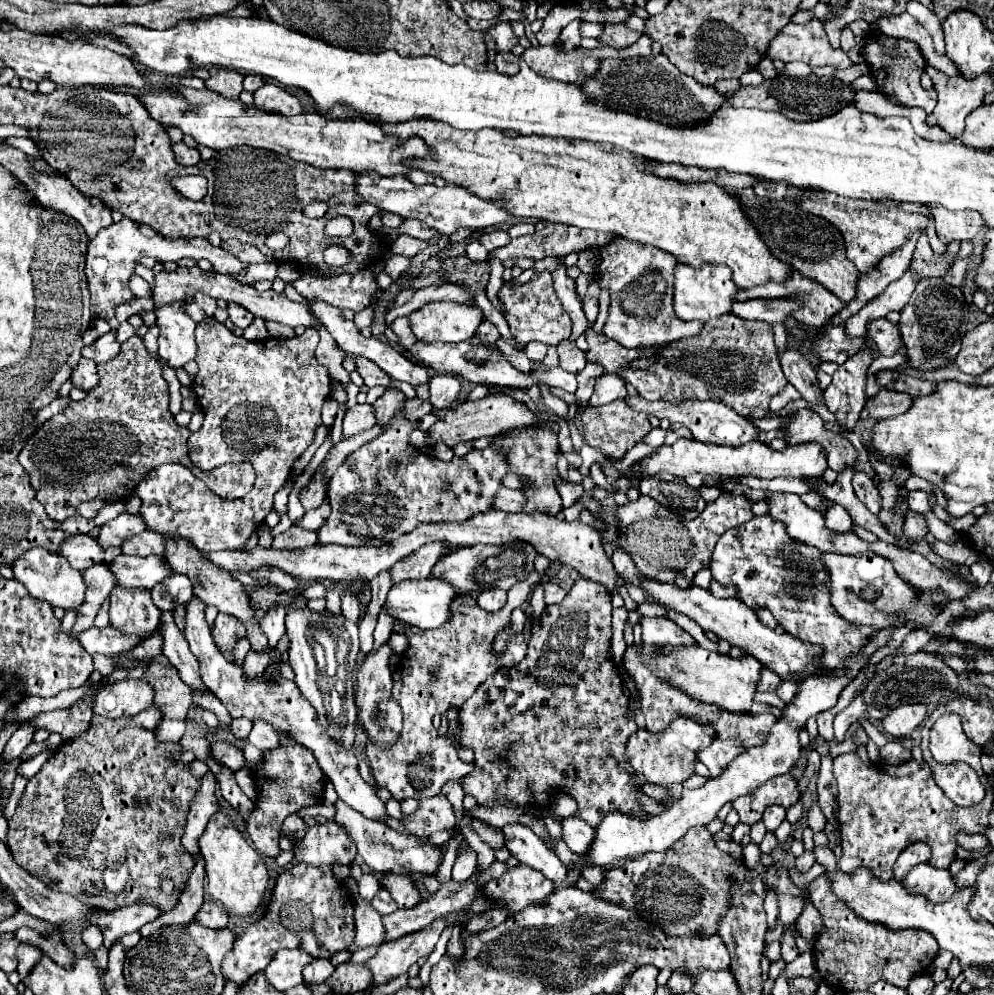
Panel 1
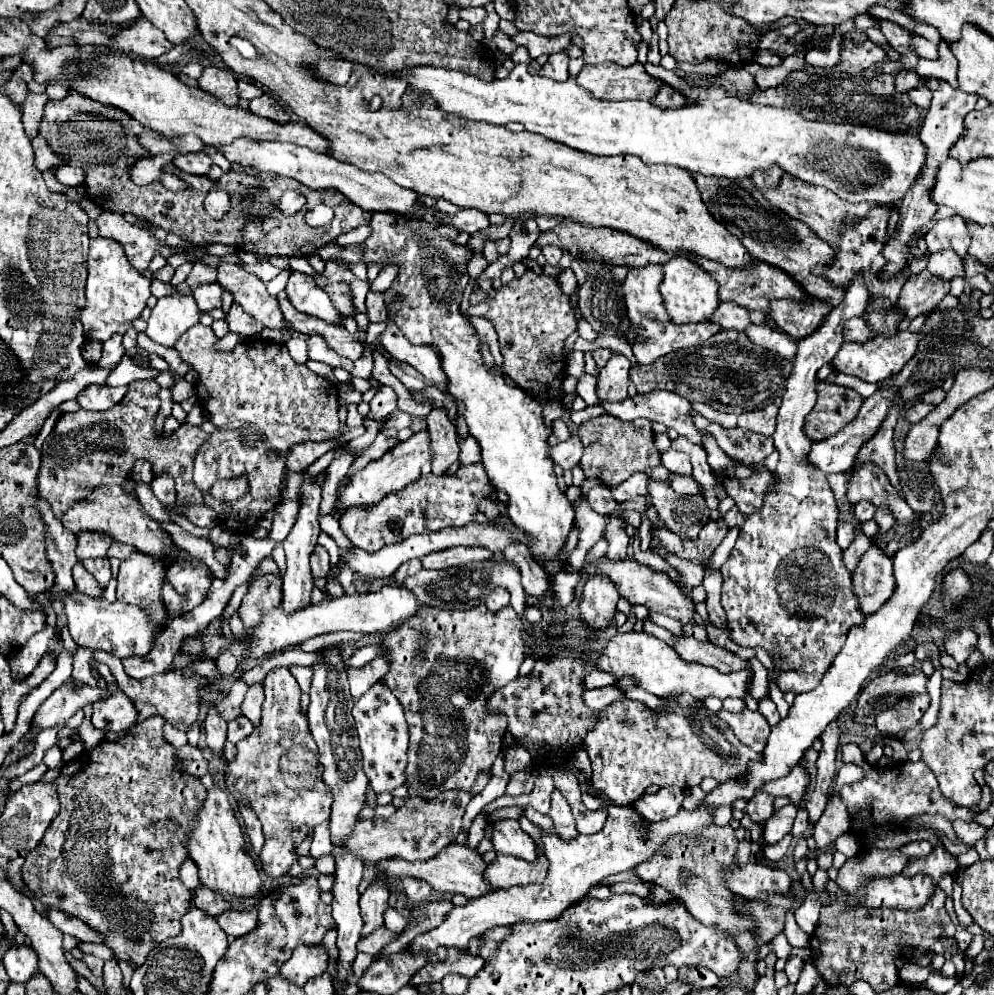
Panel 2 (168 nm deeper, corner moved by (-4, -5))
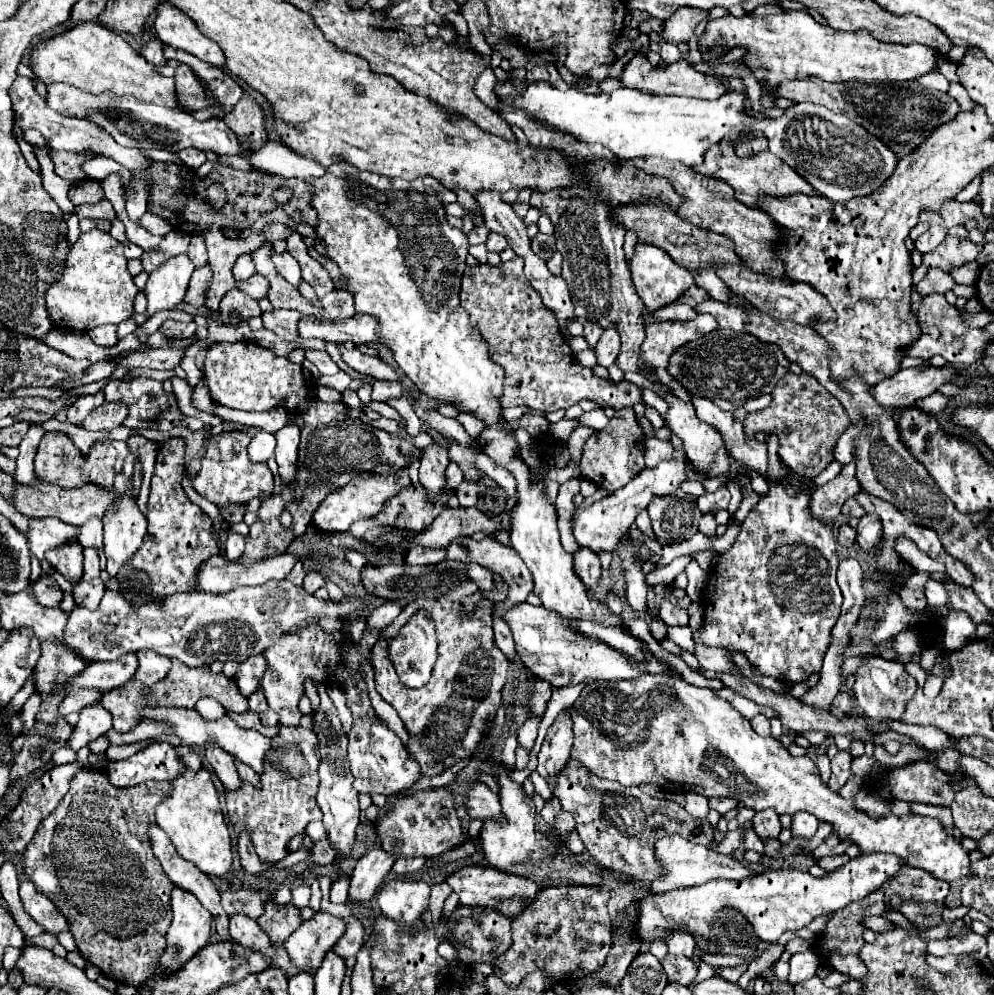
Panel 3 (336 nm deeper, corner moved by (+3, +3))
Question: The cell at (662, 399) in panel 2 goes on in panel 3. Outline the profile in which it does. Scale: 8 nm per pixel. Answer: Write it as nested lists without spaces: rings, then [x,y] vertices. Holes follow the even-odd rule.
[[[516,258],[500,266],[480,264],[466,268],[462,276],[460,302],[470,314],[470,324],[488,344],[492,362],[504,368],[504,392],[500,404],[528,406],[534,412],[554,412],[570,408],[580,400],[592,400],[598,406],[620,410],[642,402],[642,392],[636,384],[626,380],[612,382],[594,376],[590,368],[572,362],[568,340],[560,334],[556,318],[544,310],[540,294],[530,286],[522,272],[524,260]]]

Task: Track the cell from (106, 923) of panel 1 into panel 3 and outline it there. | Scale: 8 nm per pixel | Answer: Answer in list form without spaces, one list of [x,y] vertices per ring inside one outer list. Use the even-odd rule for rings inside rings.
[[[20,874],[18,882],[20,882],[20,898],[22,898],[22,904],[24,904],[26,912],[46,932],[58,934],[62,930],[68,930],[68,922],[64,922],[64,916],[60,912],[56,912],[56,906],[44,894],[40,894],[34,888],[34,884],[30,882],[30,878],[26,874]]]

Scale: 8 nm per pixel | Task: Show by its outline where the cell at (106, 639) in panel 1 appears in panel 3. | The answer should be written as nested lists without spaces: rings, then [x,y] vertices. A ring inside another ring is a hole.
[[[140,650],[140,666],[138,672],[134,674],[134,678],[138,682],[142,682],[144,686],[152,686],[160,680],[166,678],[166,674],[170,672],[170,660],[164,656],[156,656],[152,654],[152,650]]]

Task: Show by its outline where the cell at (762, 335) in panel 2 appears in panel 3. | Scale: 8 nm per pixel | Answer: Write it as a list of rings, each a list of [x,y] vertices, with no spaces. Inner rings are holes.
[[[714,298],[700,302],[694,308],[698,314],[712,314],[718,320],[720,328],[732,328],[742,332],[744,330],[744,310],[740,310],[740,306],[736,304],[728,304],[728,302],[718,302]]]

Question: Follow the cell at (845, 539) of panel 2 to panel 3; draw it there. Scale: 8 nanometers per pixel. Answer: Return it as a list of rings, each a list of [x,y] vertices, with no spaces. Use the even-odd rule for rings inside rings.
[[[844,524],[844,526],[838,528],[838,542],[842,546],[852,546],[854,540],[856,540],[856,530],[854,528],[850,528],[848,524]]]

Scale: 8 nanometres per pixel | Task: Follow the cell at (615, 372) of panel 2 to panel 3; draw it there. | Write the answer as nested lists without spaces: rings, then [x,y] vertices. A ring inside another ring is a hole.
[[[614,326],[604,328],[604,334],[600,336],[600,340],[596,344],[598,364],[602,364],[602,366],[614,364],[618,352],[620,352],[620,334],[618,334],[618,330]]]

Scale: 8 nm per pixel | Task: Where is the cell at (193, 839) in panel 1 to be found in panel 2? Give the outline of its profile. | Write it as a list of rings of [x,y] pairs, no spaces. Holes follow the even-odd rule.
[[[185,860],[183,866],[181,866],[181,878],[183,878],[185,886],[189,886],[191,890],[193,890],[197,884],[201,884],[201,882],[199,882],[199,872],[197,872],[197,864],[191,862],[191,860]]]

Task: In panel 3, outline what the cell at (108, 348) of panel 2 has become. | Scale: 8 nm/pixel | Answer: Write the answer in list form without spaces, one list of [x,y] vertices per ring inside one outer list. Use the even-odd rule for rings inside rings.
[[[106,324],[106,326],[98,326],[96,330],[88,330],[88,336],[92,338],[94,344],[98,346],[114,346],[118,342],[118,334],[116,334],[116,326],[114,324]]]

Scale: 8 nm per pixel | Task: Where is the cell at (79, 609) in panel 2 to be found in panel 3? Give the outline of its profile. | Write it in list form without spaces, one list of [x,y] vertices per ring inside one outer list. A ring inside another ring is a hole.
[[[290,580],[266,582],[254,588],[240,586],[226,594],[174,594],[172,598],[164,598],[162,606],[142,602],[138,608],[120,592],[108,590],[100,610],[72,610],[64,638],[68,638],[68,646],[80,650],[88,660],[112,660],[132,650],[154,650],[188,666],[204,666],[214,660],[244,662],[254,654],[262,654],[284,632],[294,632],[302,628],[302,624],[316,622],[320,616],[350,620],[362,604],[358,598],[346,598],[342,604],[330,600],[322,602]]]

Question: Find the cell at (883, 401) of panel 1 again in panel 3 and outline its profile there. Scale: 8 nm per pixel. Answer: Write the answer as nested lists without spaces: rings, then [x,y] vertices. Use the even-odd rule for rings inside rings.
[[[936,392],[936,394],[932,394],[932,396],[928,396],[928,398],[922,398],[920,402],[916,402],[916,406],[922,408],[924,412],[930,412],[930,414],[942,414],[942,412],[946,410],[948,402],[950,402],[948,396]]]

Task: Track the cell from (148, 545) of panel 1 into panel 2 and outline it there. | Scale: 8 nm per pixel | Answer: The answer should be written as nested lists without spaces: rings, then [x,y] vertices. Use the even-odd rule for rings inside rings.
[[[113,542],[113,546],[111,546],[111,550],[107,552],[109,554],[109,558],[111,556],[115,556],[115,558],[119,558],[119,560],[127,560],[131,554],[135,554],[137,550],[135,550],[135,546],[127,546],[127,544],[123,544],[123,542]]]

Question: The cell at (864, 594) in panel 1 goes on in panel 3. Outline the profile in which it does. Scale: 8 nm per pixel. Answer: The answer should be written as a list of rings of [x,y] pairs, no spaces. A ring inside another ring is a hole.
[[[866,514],[864,518],[860,518],[858,522],[858,546],[866,552],[872,552],[882,538],[882,526],[880,520],[874,518],[874,514]]]

